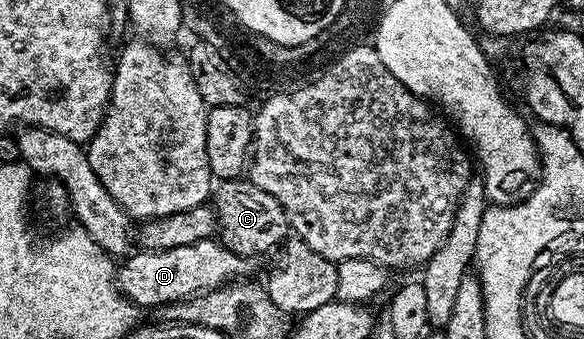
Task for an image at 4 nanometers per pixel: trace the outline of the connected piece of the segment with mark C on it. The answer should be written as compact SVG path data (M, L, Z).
M225 180L212 191L211 205L217 211L219 223L219 241L239 257L252 260L256 254L265 254L273 250L285 237L290 237L291 227L287 212L271 196L263 192L255 183L248 180Z

